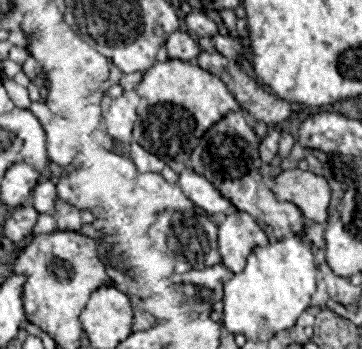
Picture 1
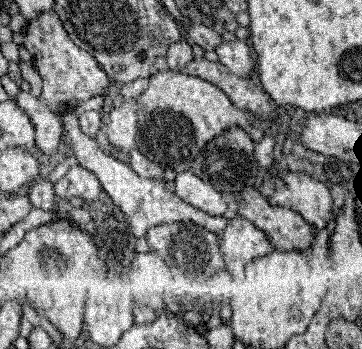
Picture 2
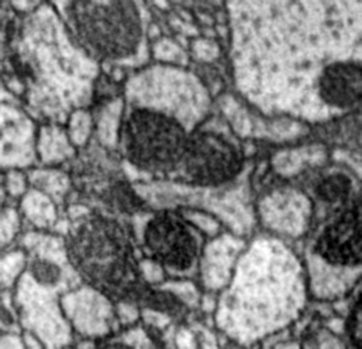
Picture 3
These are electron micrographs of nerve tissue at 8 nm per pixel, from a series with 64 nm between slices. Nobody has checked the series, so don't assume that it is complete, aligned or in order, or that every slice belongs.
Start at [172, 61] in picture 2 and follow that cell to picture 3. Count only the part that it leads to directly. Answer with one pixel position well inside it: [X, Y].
[164, 49]

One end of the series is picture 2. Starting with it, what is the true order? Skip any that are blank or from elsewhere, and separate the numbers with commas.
2, 1, 3

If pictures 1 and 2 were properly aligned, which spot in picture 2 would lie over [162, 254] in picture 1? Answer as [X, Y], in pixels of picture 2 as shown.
[161, 261]

